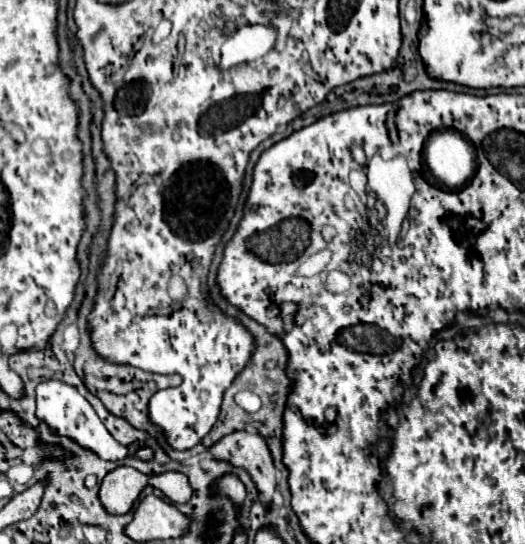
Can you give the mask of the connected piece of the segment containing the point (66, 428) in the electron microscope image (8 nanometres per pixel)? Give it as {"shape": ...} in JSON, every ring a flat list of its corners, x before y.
{"shape":[[44,381,36,387,36,417,44,421,56,435,70,437,82,449,96,453,104,461,120,461,126,457,126,447,112,439,108,429,98,419,92,405,72,387,62,381]]}

